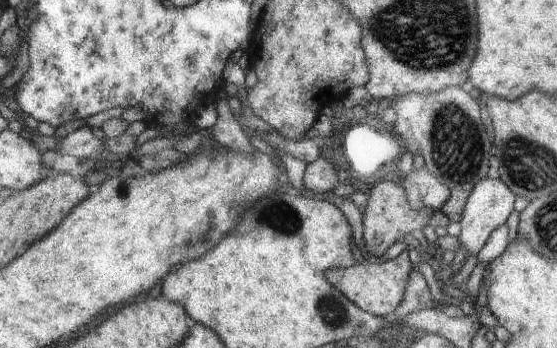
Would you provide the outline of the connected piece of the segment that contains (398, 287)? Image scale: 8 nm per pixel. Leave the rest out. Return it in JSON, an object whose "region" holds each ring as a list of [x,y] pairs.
{"region":[[[404,249],[395,258],[381,264],[369,263],[356,264],[347,268],[331,268],[326,270],[326,277],[332,286],[336,286],[343,294],[346,294],[361,310],[377,317],[389,317],[396,306],[403,300],[405,285],[408,282],[409,273],[412,273],[409,261],[408,249]]]}

